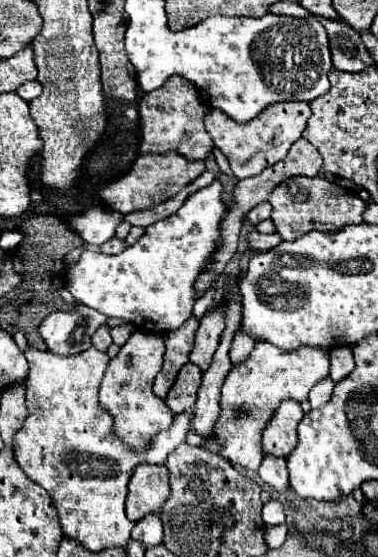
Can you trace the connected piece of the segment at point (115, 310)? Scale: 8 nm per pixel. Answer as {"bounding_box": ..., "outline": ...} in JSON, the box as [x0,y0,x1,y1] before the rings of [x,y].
{"bounding_box":[65,180,225,332],"outline":[[[215,180],[211,186],[201,188],[199,192],[191,194],[183,206],[169,218],[157,220],[155,224],[145,228],[145,234],[125,252],[117,255],[106,255],[101,252],[83,252],[77,264],[69,266],[65,276],[65,286],[75,300],[105,312],[107,316],[119,316],[135,324],[143,332],[169,332],[177,330],[191,318],[191,310],[195,304],[193,296],[193,280],[197,272],[209,262],[209,256],[217,250],[217,236],[219,236],[219,222],[225,214],[225,206],[221,202],[223,186]]]}

